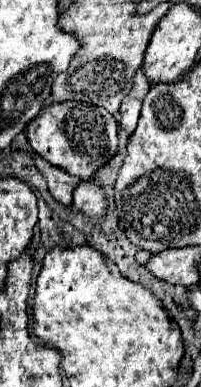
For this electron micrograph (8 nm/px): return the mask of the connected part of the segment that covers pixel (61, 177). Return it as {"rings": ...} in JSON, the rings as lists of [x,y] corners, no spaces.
{"rings":[[[31,151],[31,157],[33,157],[33,163],[35,167],[39,169],[39,173],[45,177],[47,185],[49,185],[49,193],[63,205],[69,205],[71,199],[73,199],[73,189],[77,187],[77,183],[81,181],[79,177],[75,175],[67,175],[67,171],[55,167],[55,165],[49,165],[45,159],[41,159],[37,153]]]}

